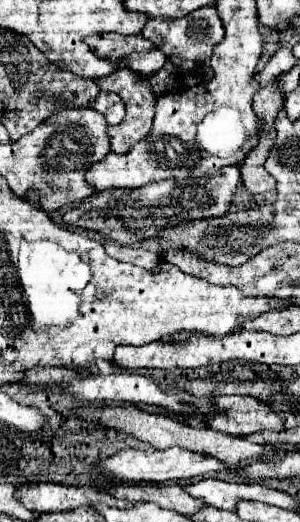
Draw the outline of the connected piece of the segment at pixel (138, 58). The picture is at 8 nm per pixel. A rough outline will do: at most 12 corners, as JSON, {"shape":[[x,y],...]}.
{"shape":[[162,52],[132,54],[124,58],[130,70],[152,74],[166,62]]}

